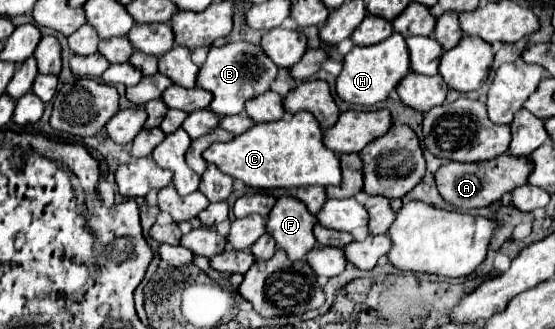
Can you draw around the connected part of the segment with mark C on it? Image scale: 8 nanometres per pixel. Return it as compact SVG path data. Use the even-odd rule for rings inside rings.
M304 111L272 123L256 123L228 143L212 143L212 147L204 151L204 159L232 179L262 191L276 187L294 189L300 185L328 187L342 181L338 157L324 147L320 125L316 125L316 119Z

